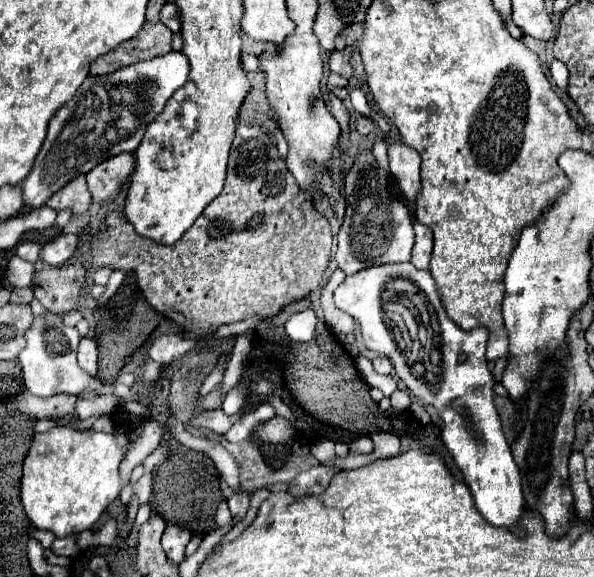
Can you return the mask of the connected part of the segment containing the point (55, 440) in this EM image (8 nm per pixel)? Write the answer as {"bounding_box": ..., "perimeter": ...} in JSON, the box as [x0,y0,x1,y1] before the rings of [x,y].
{"bounding_box":[20,426,124,538],"perimeter":[[[56,426],[46,434],[36,434],[24,460],[20,500],[30,522],[38,530],[50,530],[64,538],[92,528],[102,512],[120,496],[120,462],[124,450],[116,438],[96,430],[74,430]]]}

